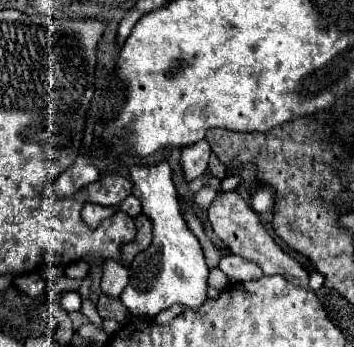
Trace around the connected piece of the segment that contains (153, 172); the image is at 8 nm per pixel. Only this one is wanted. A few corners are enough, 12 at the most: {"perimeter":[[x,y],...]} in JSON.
{"perimeter":[[170,165],[132,167],[152,243],[120,301],[136,317],[200,309],[208,267]]}

